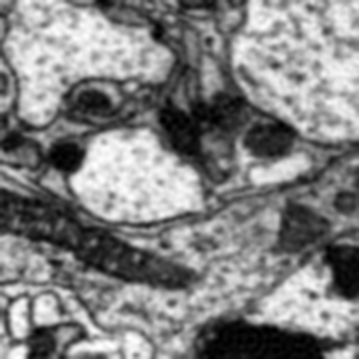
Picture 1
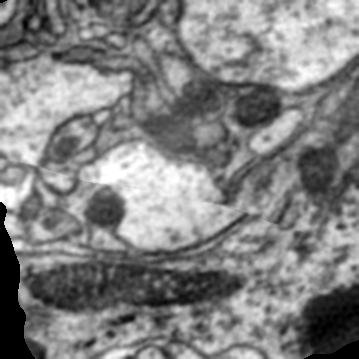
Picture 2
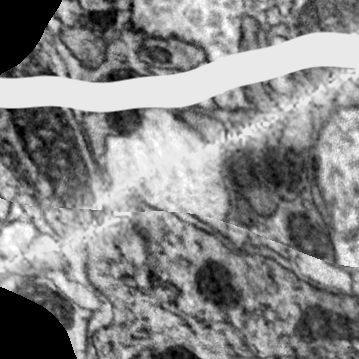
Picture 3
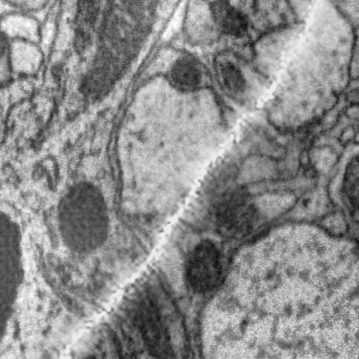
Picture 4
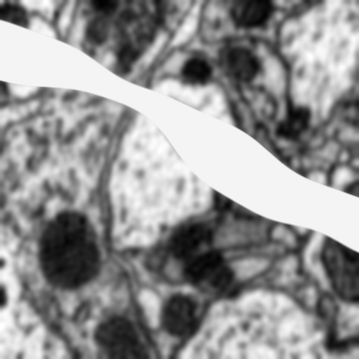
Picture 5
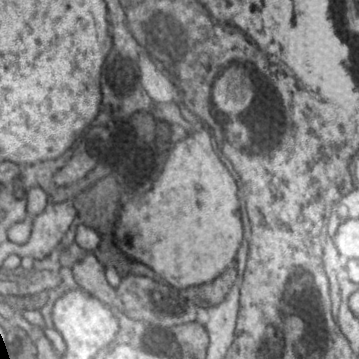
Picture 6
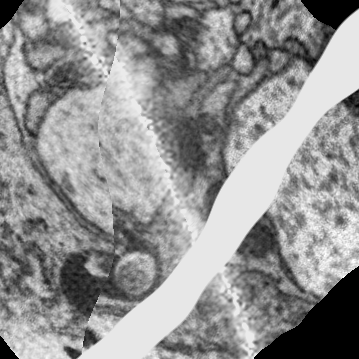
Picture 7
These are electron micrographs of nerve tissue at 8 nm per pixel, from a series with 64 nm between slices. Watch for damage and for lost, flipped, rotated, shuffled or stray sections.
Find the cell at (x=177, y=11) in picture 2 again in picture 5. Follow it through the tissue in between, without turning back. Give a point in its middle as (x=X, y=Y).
(x=309, y=297)

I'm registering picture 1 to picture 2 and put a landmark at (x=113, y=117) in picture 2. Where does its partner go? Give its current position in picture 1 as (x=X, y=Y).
(x=135, y=92)

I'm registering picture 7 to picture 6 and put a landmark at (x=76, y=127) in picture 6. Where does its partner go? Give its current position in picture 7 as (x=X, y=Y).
(x=235, y=134)

